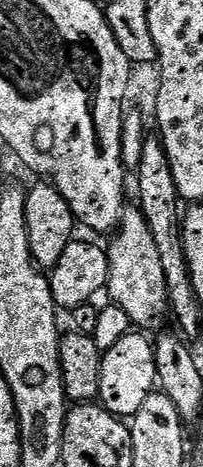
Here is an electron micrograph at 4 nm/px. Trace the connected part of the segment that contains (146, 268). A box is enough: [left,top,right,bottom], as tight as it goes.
[107,207,169,326]

